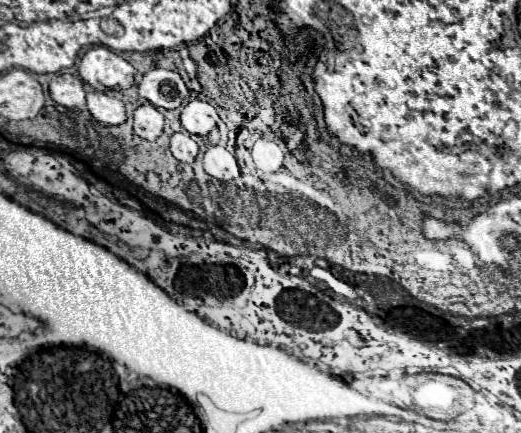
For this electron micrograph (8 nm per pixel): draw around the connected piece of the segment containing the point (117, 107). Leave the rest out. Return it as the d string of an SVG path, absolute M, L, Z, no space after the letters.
M90 91L86 99L88 99L88 111L102 125L120 125L126 121L124 103L120 99L102 91Z

